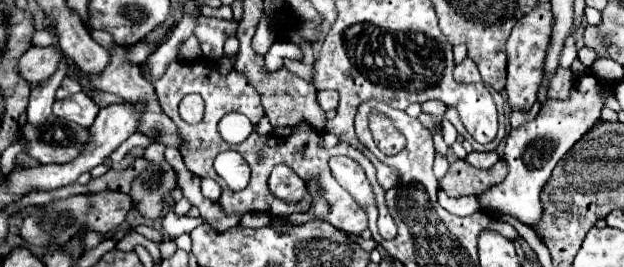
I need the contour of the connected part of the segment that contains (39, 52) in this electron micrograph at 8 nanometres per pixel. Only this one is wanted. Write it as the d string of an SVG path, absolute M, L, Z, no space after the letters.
M32 47L20 59L20 73L28 83L40 83L54 75L62 61L62 53L56 47Z

